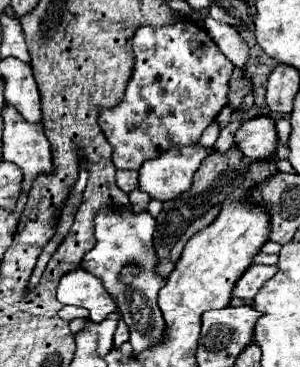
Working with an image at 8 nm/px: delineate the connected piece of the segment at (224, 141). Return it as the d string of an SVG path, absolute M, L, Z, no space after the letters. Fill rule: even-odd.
M238 118L238 120L234 120L234 122L230 122L228 126L224 126L224 128L222 128L220 138L218 138L218 140L216 140L216 144L214 144L214 150L216 150L216 152L224 154L224 152L228 152L228 150L234 146L234 132L238 130L240 122L242 122L242 118Z

